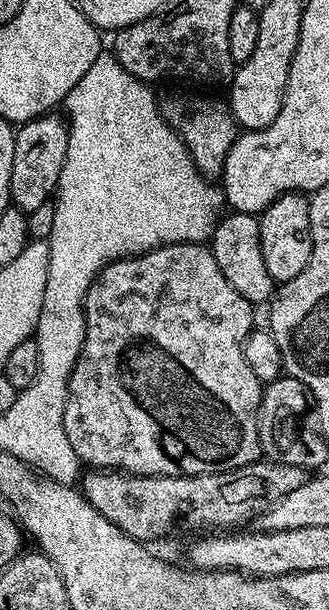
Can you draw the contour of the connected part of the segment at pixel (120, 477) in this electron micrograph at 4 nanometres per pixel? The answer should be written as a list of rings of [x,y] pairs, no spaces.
[[[260,459],[249,463],[245,467],[237,467],[220,473],[202,473],[192,477],[137,477],[122,471],[108,471],[95,469],[87,478],[82,478],[81,492],[88,503],[97,507],[109,523],[121,527],[125,535],[129,535],[135,541],[152,543],[162,533],[167,533],[180,521],[187,529],[203,529],[199,531],[231,531],[236,527],[243,527],[246,521],[254,522],[260,513],[264,513],[271,506],[276,505],[281,499],[285,499],[297,487],[301,487],[308,481],[308,470],[297,467],[293,463],[281,463],[280,461],[268,461]]]

